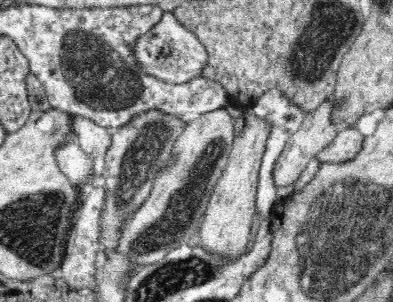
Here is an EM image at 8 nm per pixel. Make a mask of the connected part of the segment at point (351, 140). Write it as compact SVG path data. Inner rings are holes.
M355 127L340 128L334 140L318 152L319 164L352 160L362 149L363 140L364 136Z

